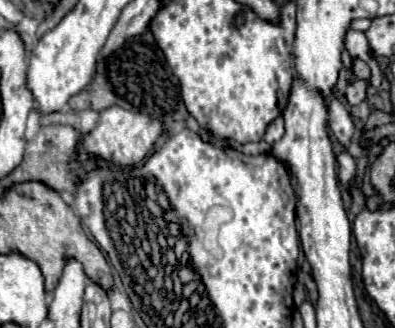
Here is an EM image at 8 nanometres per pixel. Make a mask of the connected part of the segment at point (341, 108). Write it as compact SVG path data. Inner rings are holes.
M329 94L325 96L325 108L327 108L327 120L329 120L329 130L335 134L335 138L347 146L353 136L353 120L351 114L347 112L347 106L341 98Z

